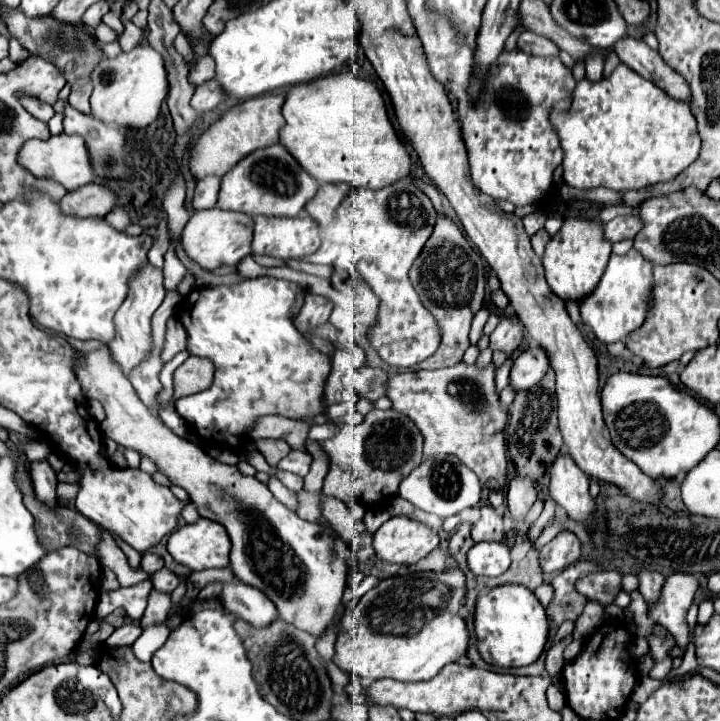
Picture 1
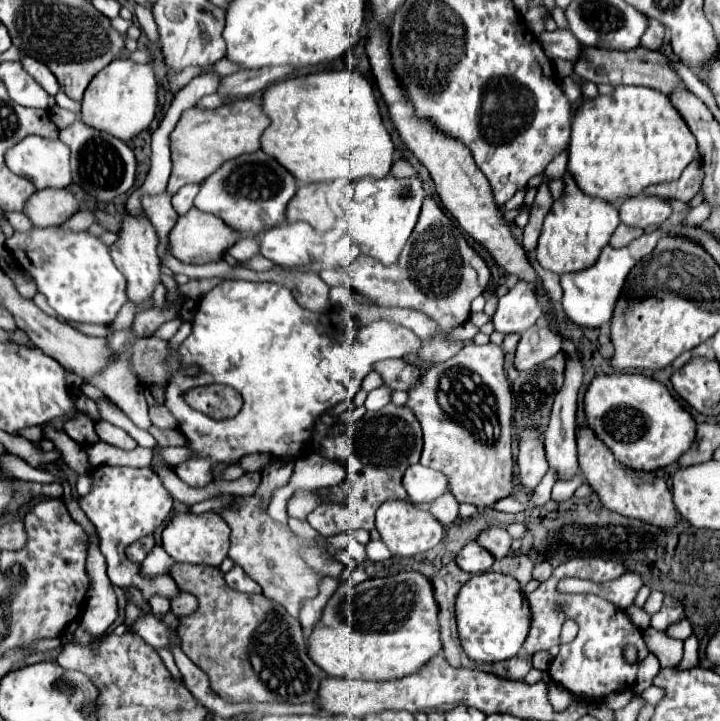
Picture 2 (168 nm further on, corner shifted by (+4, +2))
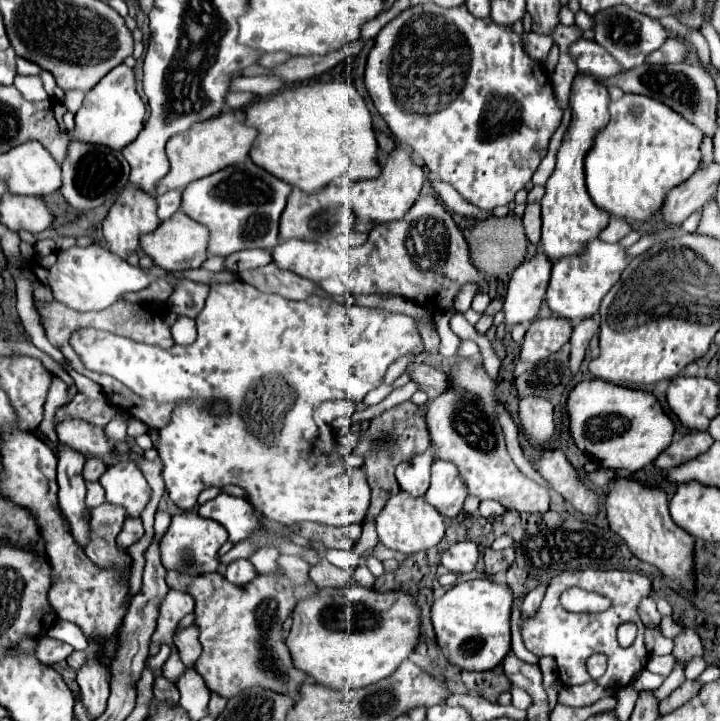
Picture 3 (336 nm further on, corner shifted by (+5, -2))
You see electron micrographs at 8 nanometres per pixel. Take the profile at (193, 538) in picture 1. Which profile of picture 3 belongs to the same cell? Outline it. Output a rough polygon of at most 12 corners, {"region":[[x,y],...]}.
{"region":[[196,512],[172,516],[164,568],[216,572],[228,532]]}

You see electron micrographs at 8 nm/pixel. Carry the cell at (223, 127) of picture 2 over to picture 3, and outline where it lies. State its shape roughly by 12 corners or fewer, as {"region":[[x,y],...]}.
{"region":[[232,110],[166,144],[158,192],[248,158],[258,132]]}

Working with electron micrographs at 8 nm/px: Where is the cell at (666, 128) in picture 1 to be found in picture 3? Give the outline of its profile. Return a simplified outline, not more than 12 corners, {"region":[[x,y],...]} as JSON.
{"region":[[648,96],[610,104],[584,158],[594,204],[646,220],[702,132]]}

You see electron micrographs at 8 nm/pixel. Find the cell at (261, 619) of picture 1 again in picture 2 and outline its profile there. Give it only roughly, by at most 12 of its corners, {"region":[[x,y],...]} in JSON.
{"region":[[233,566],[225,574],[227,582],[237,592],[261,592],[259,584]]}

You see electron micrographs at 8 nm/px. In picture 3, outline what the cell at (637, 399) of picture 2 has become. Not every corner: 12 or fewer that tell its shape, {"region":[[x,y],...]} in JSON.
{"region":[[598,378],[568,396],[576,446],[642,470],[672,444],[654,394]]}

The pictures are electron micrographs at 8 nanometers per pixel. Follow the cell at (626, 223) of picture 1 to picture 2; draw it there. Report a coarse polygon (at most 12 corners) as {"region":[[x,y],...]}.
{"region":[[639,194],[619,206],[627,226],[659,226],[671,216],[669,198]]}

